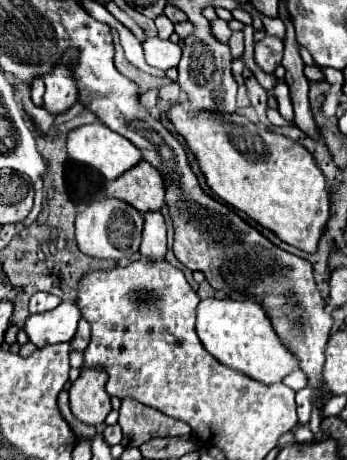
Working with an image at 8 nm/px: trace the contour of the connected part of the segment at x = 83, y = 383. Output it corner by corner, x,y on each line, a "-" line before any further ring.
83,368
81,376
73,382
69,390
69,402
73,414
91,426
101,426
111,412
109,394
105,390
107,372

